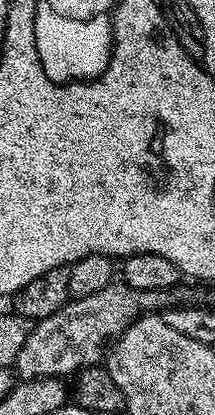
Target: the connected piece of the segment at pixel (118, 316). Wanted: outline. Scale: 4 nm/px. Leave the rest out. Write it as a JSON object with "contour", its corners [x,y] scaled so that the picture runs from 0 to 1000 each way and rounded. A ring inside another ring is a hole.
{"contour":[[[563,677],[465,696],[465,706],[409,706],[409,716],[330,718],[242,764],[172,771],[140,790],[130,822],[93,841],[74,877],[79,911],[102,918],[205,908],[326,908],[391,884],[470,877],[535,817],[558,814],[651,761],[753,754],[800,740],[898,733],[921,701],[902,692],[833,687],[777,701],[744,696],[614,696]]]}

